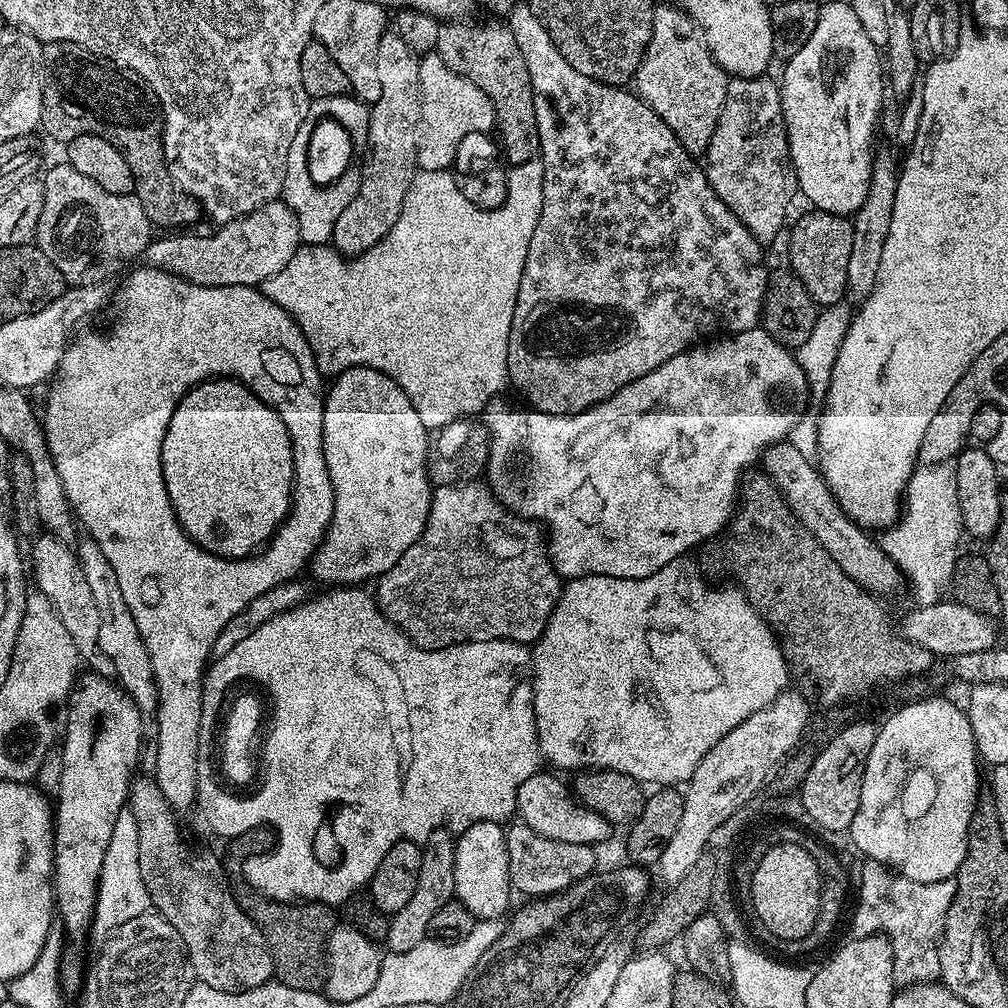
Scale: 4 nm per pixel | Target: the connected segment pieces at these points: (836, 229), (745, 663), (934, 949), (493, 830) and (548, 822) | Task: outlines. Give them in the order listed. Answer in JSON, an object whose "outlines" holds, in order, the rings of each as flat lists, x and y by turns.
{"outlines":[[[807,211,797,218,792,233,791,228,787,233,787,263,817,306,839,304,848,290,846,265,850,263,850,246,854,242,851,219,829,212]],[[681,558,662,566,646,578,614,578,613,576,581,576,572,578,563,585,558,602,548,619,548,625,531,649,532,654,532,705,536,719,536,733,540,743,540,754,545,761,556,768,576,768,575,770,614,770,618,774,628,774,628,768,636,768,636,780,644,776,660,776,660,720,670,720,676,732,676,720,692,720,692,712,708,712,708,720,716,720,716,712,724,712,724,720,737,720,740,712,749,718,760,708,768,707,789,687,790,665,784,659,777,633,761,620,755,606,739,587,711,588,700,577,700,572,687,559]],[[865,859,860,868,860,897,856,900,856,913,852,916,853,937,883,934,892,943,897,985,911,986,932,982,940,974,940,937,950,906,956,897,955,879,942,882,914,882,898,876,885,864]],[[499,821,472,823,457,835,455,841,455,897,476,919,501,919,508,908,510,894,512,895,505,827]],[[551,771,535,772,526,782,522,782,516,791,515,815,530,830,542,834,546,838,554,838,558,842,574,842,575,844,591,844,600,846,600,843,614,832,613,825,609,824,602,814,590,810,576,799,573,789,568,788]]]}

